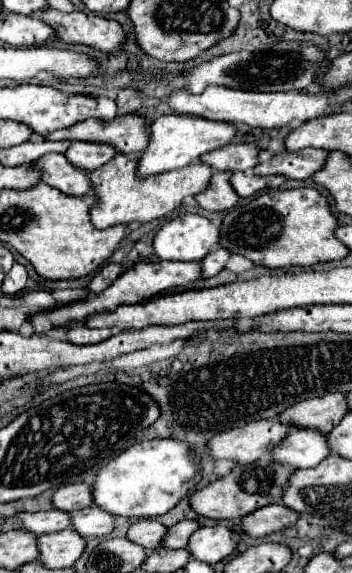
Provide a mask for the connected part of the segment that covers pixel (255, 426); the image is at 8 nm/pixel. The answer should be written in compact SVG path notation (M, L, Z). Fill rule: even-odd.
M279 419L251 421L249 425L223 431L209 441L209 451L215 459L233 459L239 463L253 463L267 455L273 445L279 445L289 433L289 425Z

